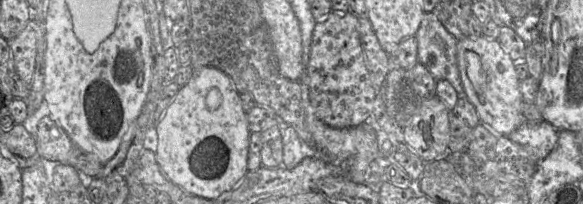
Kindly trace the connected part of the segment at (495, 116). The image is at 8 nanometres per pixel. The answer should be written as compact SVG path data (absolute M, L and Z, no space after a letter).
M483 35L466 36L458 40L457 65L464 93L474 105L481 124L491 127L501 135L508 136L524 123L520 80L515 70L515 63L503 50L498 40L488 39Z

